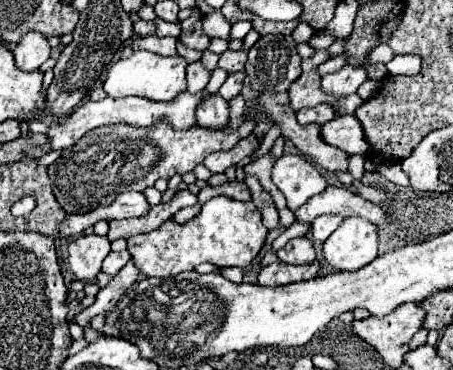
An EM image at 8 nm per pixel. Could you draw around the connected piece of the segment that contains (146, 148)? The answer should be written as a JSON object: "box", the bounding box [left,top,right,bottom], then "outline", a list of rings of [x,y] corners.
{"box":[48,108,258,214],"outline":[[[254,108],[246,110],[246,114],[244,114],[246,122],[234,132],[206,130],[200,126],[194,126],[188,130],[174,130],[170,124],[164,124],[164,122],[156,124],[154,128],[136,128],[136,126],[128,126],[128,124],[102,126],[102,128],[92,130],[90,134],[82,136],[82,140],[78,140],[78,144],[74,144],[74,148],[66,148],[62,152],[62,156],[54,164],[48,166],[52,192],[58,200],[58,204],[66,210],[66,214],[92,212],[94,208],[98,208],[102,204],[112,204],[114,198],[122,192],[144,192],[146,188],[152,188],[156,184],[156,180],[160,180],[160,178],[172,178],[174,174],[182,176],[182,174],[194,170],[194,166],[202,164],[202,160],[212,152],[234,148],[238,140],[252,134],[252,130],[256,126],[254,114],[258,114]]]}

